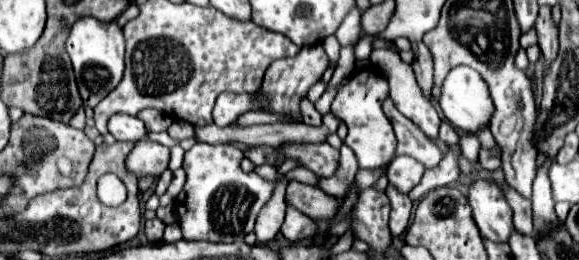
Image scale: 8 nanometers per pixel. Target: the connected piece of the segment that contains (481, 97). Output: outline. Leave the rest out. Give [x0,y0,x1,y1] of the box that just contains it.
[440,66,494,136]

